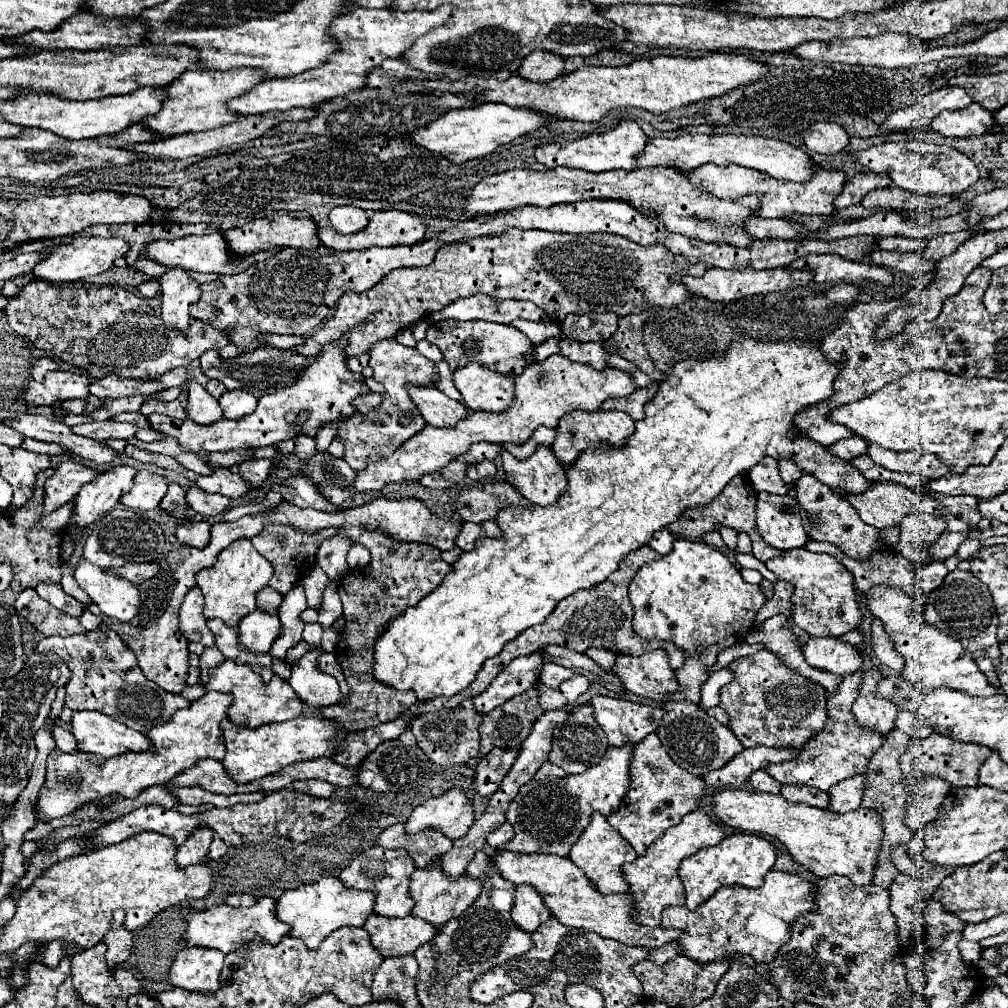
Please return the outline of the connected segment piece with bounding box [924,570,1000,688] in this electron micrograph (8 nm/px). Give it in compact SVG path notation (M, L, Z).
M970 570L948 572L944 582L934 592L928 594L924 614L932 626L936 626L942 632L960 640L962 646L966 648L966 652L976 660L982 674L986 674L990 678L990 684L1000 688L1000 684L998 684L1000 650L998 650L998 640L996 640L998 614L996 614L992 594L988 592L986 584L982 584L976 576L972 576Z

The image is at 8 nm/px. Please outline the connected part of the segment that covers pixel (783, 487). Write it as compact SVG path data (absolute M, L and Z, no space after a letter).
M764 458L758 462L750 472L748 478L756 492L770 492L770 494L788 494L790 486L778 474L778 462L774 458Z

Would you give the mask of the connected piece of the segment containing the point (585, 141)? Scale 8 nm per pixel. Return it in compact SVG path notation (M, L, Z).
M622 120L612 128L610 132L604 134L590 134L586 138L578 138L574 142L552 142L552 144L540 144L536 148L536 160L542 162L548 168L578 168L586 172L608 172L608 170L634 170L636 166L636 156L644 150L648 144L646 134L634 120Z

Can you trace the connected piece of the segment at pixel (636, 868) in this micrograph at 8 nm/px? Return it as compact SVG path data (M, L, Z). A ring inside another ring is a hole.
M694 810L686 814L676 826L668 828L664 836L660 836L644 856L638 856L634 862L624 864L624 880L628 882L628 894L632 896L632 920L650 928L660 926L662 910L666 906L682 906L684 904L684 886L678 878L680 862L700 848L708 848L718 844L724 838L718 824L714 824L702 810Z

